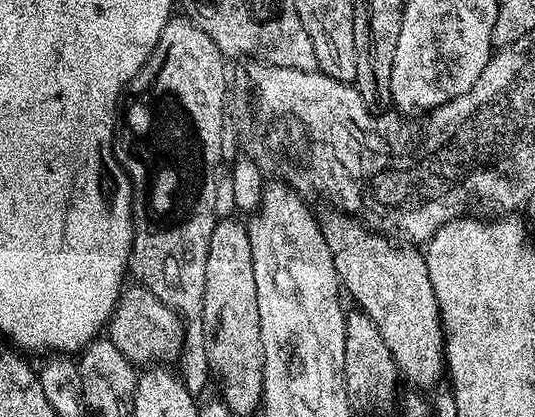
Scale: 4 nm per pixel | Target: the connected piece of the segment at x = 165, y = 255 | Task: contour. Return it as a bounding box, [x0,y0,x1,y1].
[114,17,228,392]

